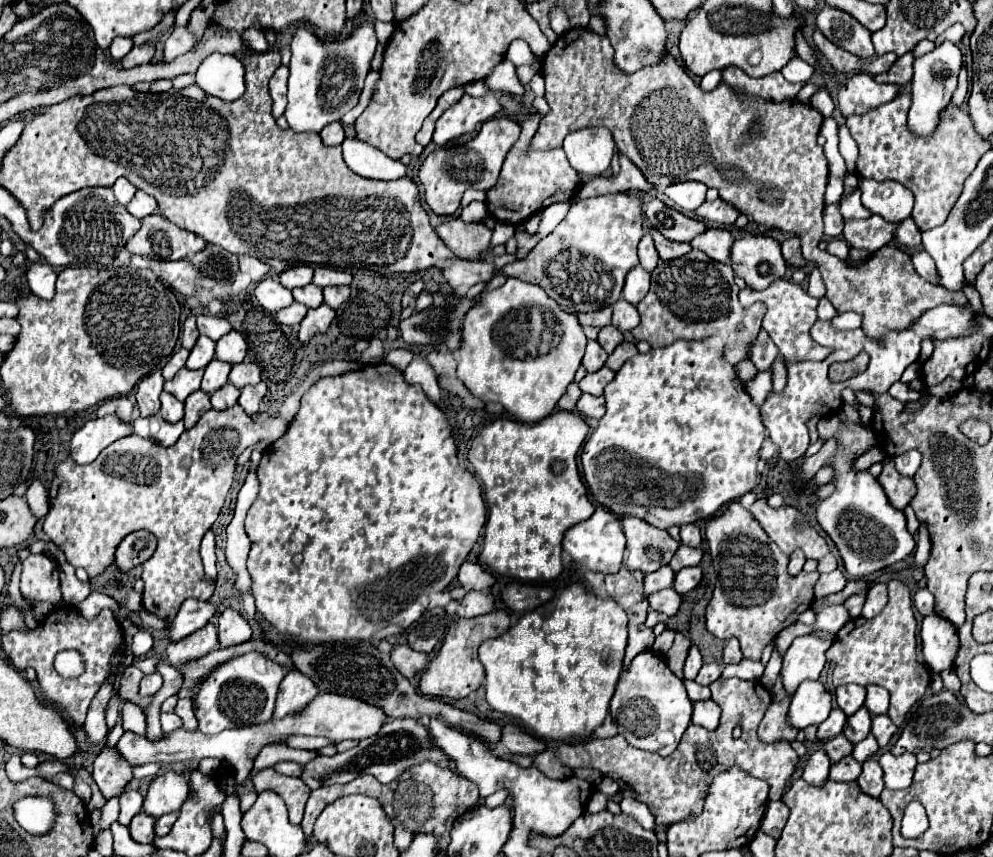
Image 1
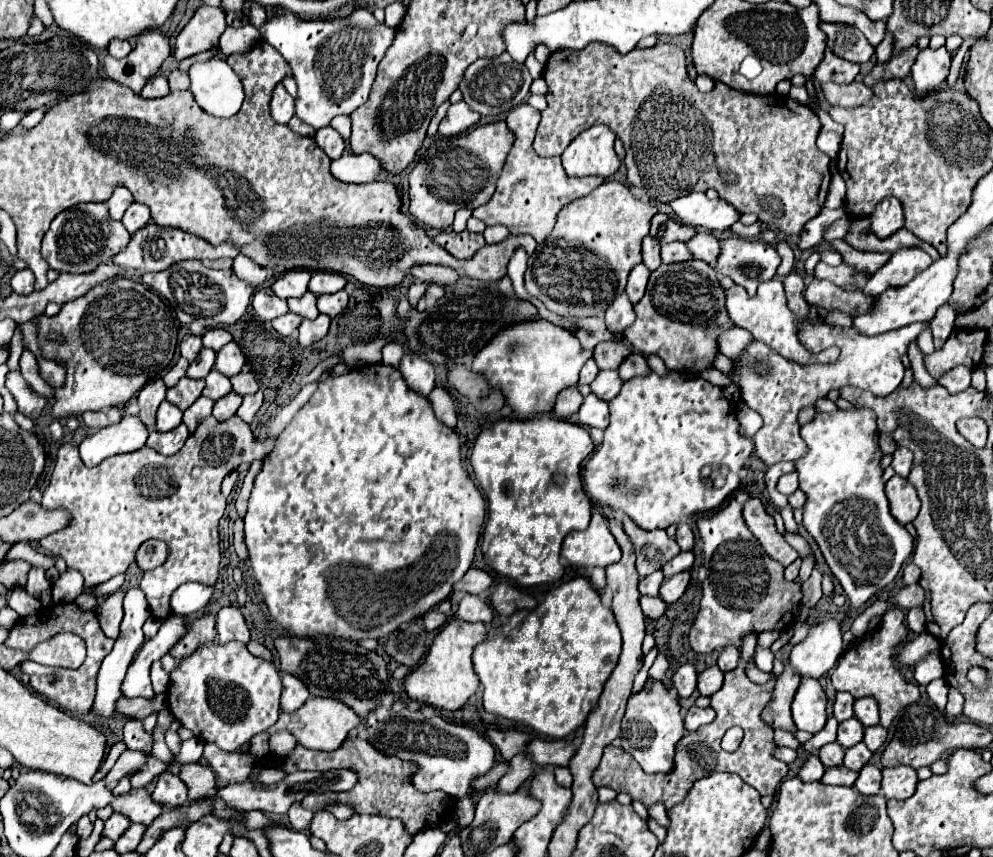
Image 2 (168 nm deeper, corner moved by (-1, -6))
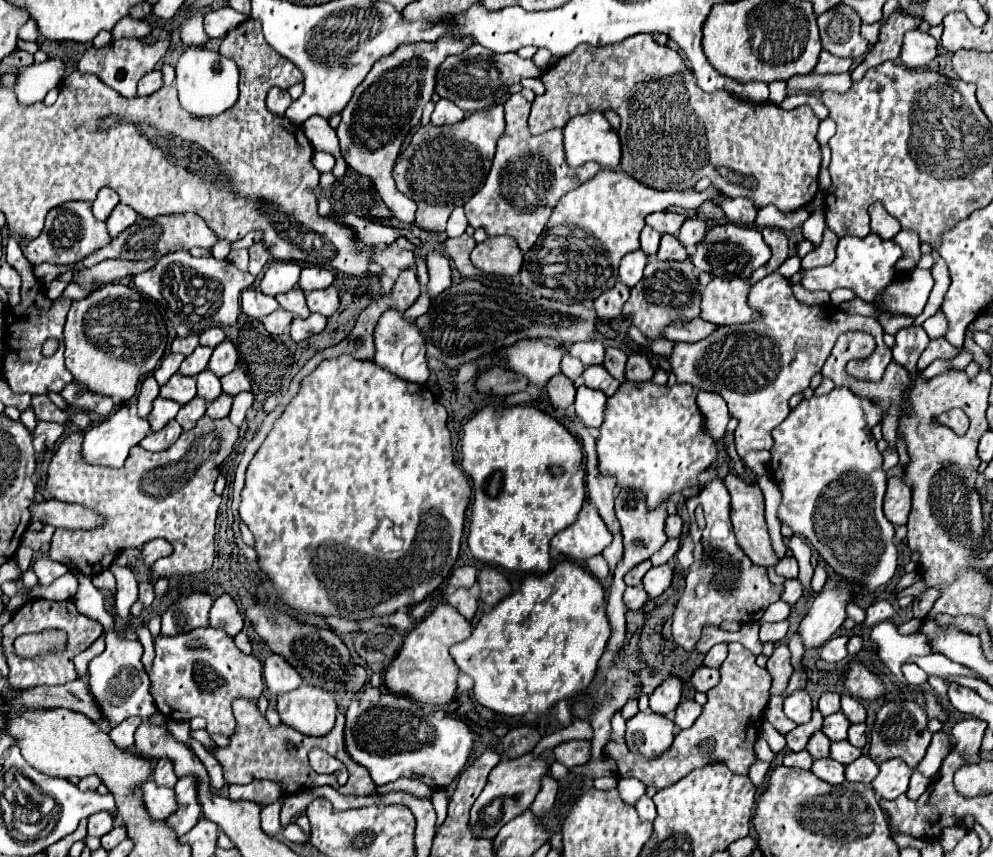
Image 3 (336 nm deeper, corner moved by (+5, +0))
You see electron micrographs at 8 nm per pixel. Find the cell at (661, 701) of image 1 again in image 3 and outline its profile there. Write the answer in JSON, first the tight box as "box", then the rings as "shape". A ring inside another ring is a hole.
{"box":[625,712,675,758],"shape":[[[639,712],[627,720],[625,742],[631,752],[641,752],[645,758],[657,758],[671,746],[675,738],[673,728],[675,724],[667,716]]]}

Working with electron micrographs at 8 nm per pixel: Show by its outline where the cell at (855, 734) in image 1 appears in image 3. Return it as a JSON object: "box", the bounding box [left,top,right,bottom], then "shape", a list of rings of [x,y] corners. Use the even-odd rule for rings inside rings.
{"box":[821,712,849,742],"shape":[[[835,712],[831,716],[825,716],[823,718],[823,728],[821,732],[831,740],[831,742],[837,742],[837,740],[845,740],[847,738],[847,730],[849,730],[849,720],[845,718],[843,712]]]}

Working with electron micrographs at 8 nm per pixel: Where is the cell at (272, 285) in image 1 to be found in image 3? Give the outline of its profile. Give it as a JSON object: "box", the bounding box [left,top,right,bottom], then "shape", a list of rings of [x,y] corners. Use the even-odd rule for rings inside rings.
{"box":[241,288,279,320],"shape":[[[247,288],[241,296],[241,310],[243,314],[247,314],[249,318],[255,318],[255,320],[261,320],[263,316],[275,312],[279,308],[277,300],[273,296],[265,296],[263,292],[259,290],[253,290],[253,288]]]}

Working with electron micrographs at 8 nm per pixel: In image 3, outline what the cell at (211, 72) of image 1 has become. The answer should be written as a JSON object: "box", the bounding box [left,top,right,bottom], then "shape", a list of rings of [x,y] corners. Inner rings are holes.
{"box":[175,46,239,116],"shape":[[[189,46],[181,54],[175,72],[177,72],[175,88],[179,92],[179,102],[193,116],[217,116],[225,112],[229,106],[233,106],[239,96],[237,92],[239,72],[235,62],[205,46]]]}

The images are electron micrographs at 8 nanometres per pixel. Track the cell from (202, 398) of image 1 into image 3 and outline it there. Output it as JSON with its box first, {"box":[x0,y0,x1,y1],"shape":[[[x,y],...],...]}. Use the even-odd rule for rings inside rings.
{"box":[175,396,207,430],"shape":[[[195,396],[189,404],[181,406],[181,410],[179,410],[175,420],[181,424],[183,430],[191,430],[197,424],[197,420],[205,414],[205,410],[207,410],[207,402],[203,398]]]}

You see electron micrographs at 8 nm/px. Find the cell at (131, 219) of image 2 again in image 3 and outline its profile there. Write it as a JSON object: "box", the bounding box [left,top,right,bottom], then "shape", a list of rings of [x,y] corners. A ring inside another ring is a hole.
{"box":[107,204,137,236],"shape":[[[117,204],[111,212],[111,218],[107,218],[107,232],[109,236],[117,236],[121,230],[129,228],[133,222],[135,222],[137,214],[135,210],[131,210],[129,206],[123,206],[123,204]]]}

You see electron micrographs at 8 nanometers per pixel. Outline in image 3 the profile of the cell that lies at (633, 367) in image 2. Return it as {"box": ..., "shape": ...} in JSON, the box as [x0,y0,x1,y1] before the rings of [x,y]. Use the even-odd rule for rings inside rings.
{"box":[627,354,655,382],"shape":[[[639,354],[629,356],[627,360],[627,380],[629,382],[647,382],[653,378],[653,374],[655,374],[655,368],[645,356],[639,356]]]}

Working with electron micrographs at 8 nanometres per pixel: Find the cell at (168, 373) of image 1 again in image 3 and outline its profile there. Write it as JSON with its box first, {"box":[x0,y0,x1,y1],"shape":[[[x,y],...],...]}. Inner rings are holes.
{"box":[153,354,183,386],"shape":[[[169,354],[165,360],[163,360],[163,364],[153,372],[153,376],[155,376],[155,380],[159,382],[159,386],[163,386],[177,370],[179,370],[179,366],[181,366],[181,362],[183,362],[183,354]]]}

